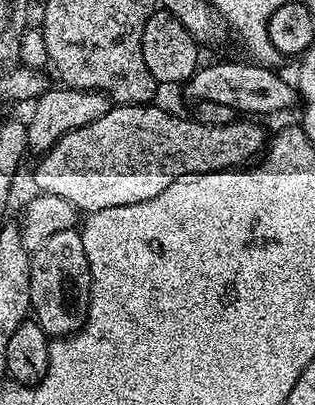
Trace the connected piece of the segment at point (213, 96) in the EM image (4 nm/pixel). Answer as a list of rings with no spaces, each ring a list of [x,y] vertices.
[[[247,61],[248,63],[212,63],[201,66],[196,74],[190,80],[190,88],[192,87],[193,100],[205,103],[206,101],[214,101],[218,105],[230,105],[230,109],[234,109],[238,113],[243,113],[248,117],[260,117],[256,115],[276,115],[279,111],[288,111],[292,106],[297,106],[298,91],[295,86],[292,87],[279,75],[278,70],[271,66],[261,66],[255,61]]]

